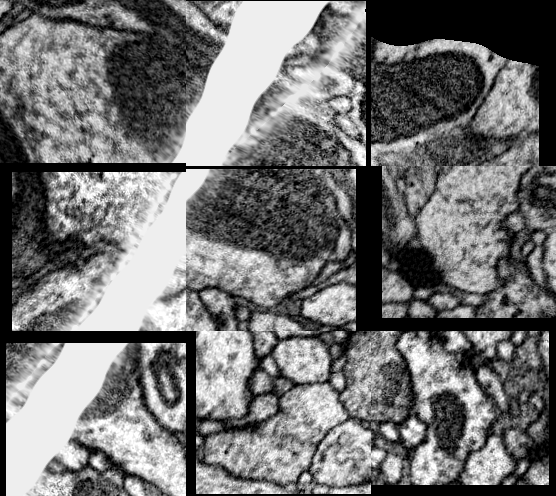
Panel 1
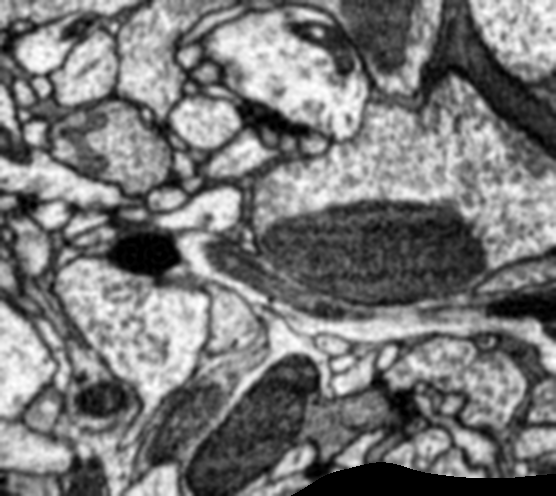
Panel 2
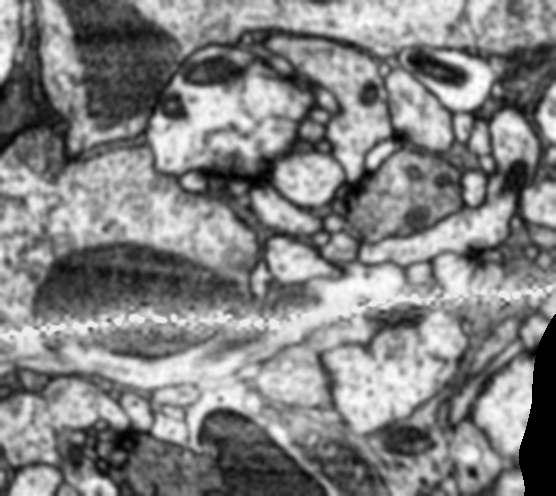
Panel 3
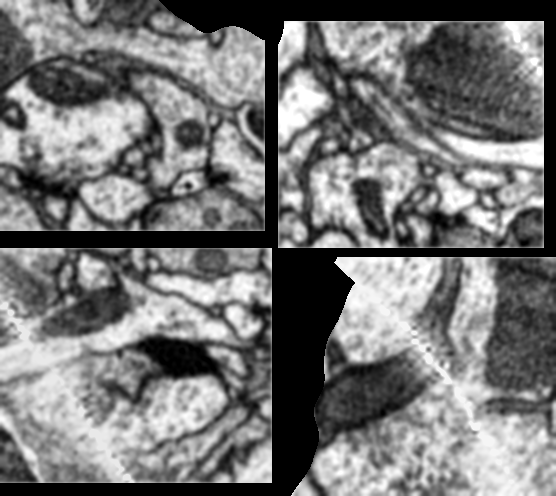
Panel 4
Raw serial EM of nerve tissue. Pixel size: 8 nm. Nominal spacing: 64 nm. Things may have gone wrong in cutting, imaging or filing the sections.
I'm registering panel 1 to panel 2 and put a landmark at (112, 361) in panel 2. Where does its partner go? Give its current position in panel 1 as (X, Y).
(508, 215)

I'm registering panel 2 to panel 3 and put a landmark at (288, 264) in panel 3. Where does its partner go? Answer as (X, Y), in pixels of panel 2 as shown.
(221, 212)

